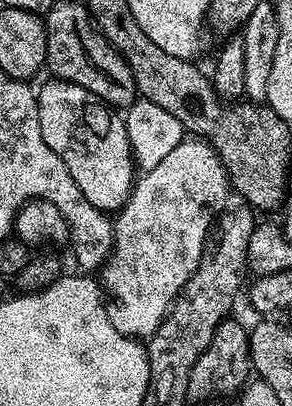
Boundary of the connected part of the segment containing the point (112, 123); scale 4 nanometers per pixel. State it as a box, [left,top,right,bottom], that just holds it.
[36,79,134,214]

